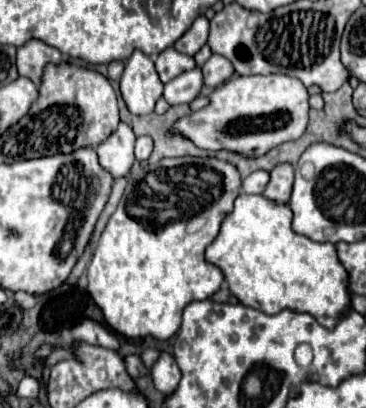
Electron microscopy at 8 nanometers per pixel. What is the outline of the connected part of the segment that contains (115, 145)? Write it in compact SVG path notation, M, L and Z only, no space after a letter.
M120 122L118 128L98 144L98 158L114 178L120 178L130 172L134 162L134 142L134 130L128 124Z

